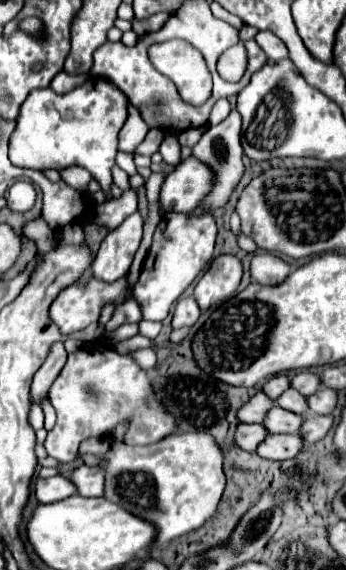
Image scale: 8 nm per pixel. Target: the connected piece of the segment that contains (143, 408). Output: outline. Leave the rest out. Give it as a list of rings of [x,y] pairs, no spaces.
[[[106,345],[80,349],[68,355],[68,361],[50,389],[50,403],[56,409],[56,425],[48,433],[44,447],[60,463],[72,463],[78,457],[80,441],[88,437],[106,437],[120,421],[130,419],[126,443],[150,445],[174,431],[174,417],[158,405],[150,377],[130,355],[120,355]]]

